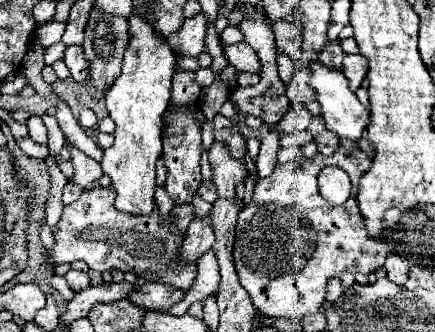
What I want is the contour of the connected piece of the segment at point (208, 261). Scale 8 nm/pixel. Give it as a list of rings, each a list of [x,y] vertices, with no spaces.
[[[208,250],[198,262],[196,262],[196,278],[194,278],[194,284],[192,288],[186,292],[184,300],[174,306],[170,312],[172,314],[186,314],[188,306],[196,300],[202,300],[206,298],[208,294],[214,294],[218,288],[218,266],[216,266],[216,258],[214,258],[214,252]]]

